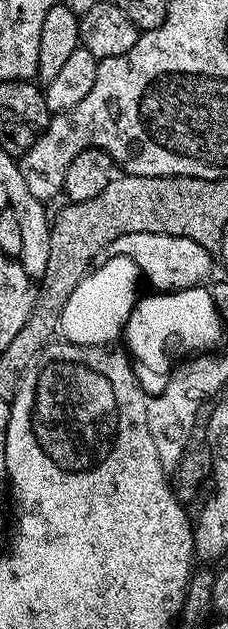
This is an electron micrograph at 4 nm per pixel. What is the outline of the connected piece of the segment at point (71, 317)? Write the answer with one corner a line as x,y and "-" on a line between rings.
110,255
106,259
85,275
64,305
58,329
68,342
80,346
112,345
112,341
122,335
130,312
139,299
137,280
140,281
141,273
135,262
127,256

